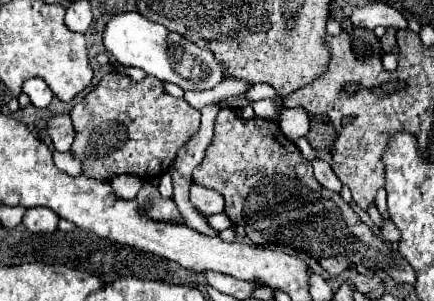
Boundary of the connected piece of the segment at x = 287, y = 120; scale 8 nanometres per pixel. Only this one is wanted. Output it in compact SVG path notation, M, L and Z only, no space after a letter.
M295 107L295 109L285 109L281 113L281 123L279 123L283 135L287 139L291 139L293 143L297 139L301 139L307 131L309 131L309 115L305 113L305 109Z

